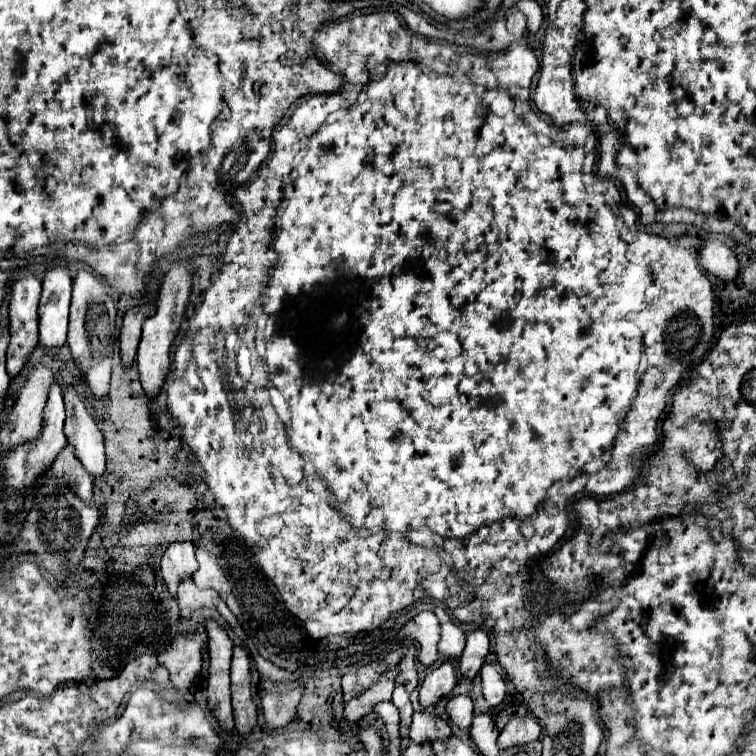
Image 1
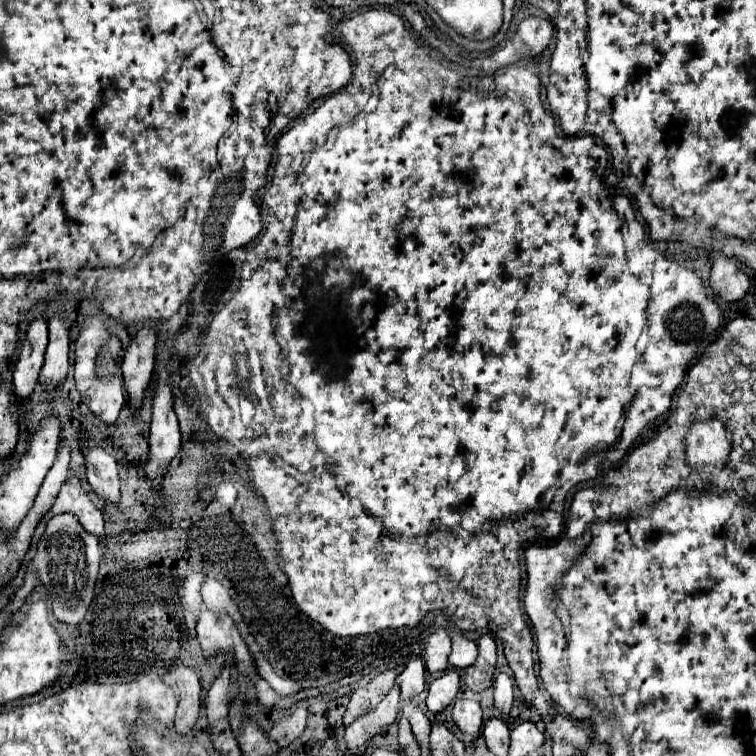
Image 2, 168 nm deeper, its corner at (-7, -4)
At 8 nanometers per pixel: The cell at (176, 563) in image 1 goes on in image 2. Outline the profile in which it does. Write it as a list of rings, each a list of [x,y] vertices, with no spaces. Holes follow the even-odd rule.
[[[195,571],[189,573],[183,579],[183,597],[181,597],[181,605],[183,605],[183,613],[185,613],[185,621],[189,627],[189,635],[195,637],[195,623],[197,623],[197,615],[199,609],[203,607],[203,599],[201,599],[201,583],[205,581],[205,573],[203,571]]]

